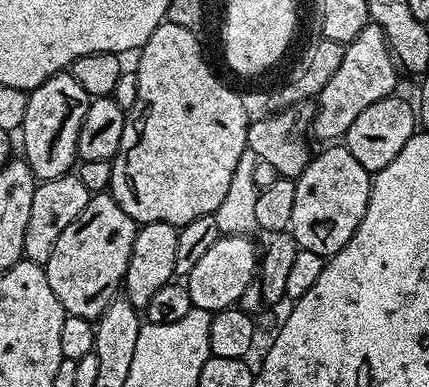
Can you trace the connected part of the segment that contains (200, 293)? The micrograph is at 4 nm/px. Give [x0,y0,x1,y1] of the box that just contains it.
[184,233,260,313]

